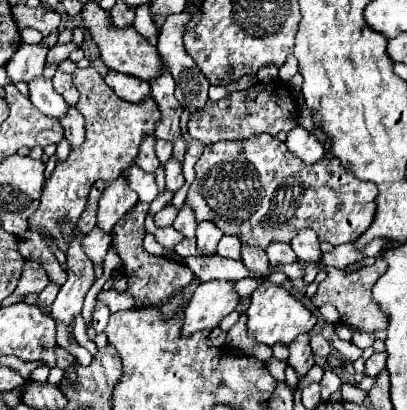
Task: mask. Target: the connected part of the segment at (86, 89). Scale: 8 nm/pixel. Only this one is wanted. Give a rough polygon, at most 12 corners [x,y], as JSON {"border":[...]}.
{"border":[[92,67],[72,77],[86,141],[56,165],[28,221],[62,251],[94,181],[110,183],[154,135],[152,97],[128,103]]}

